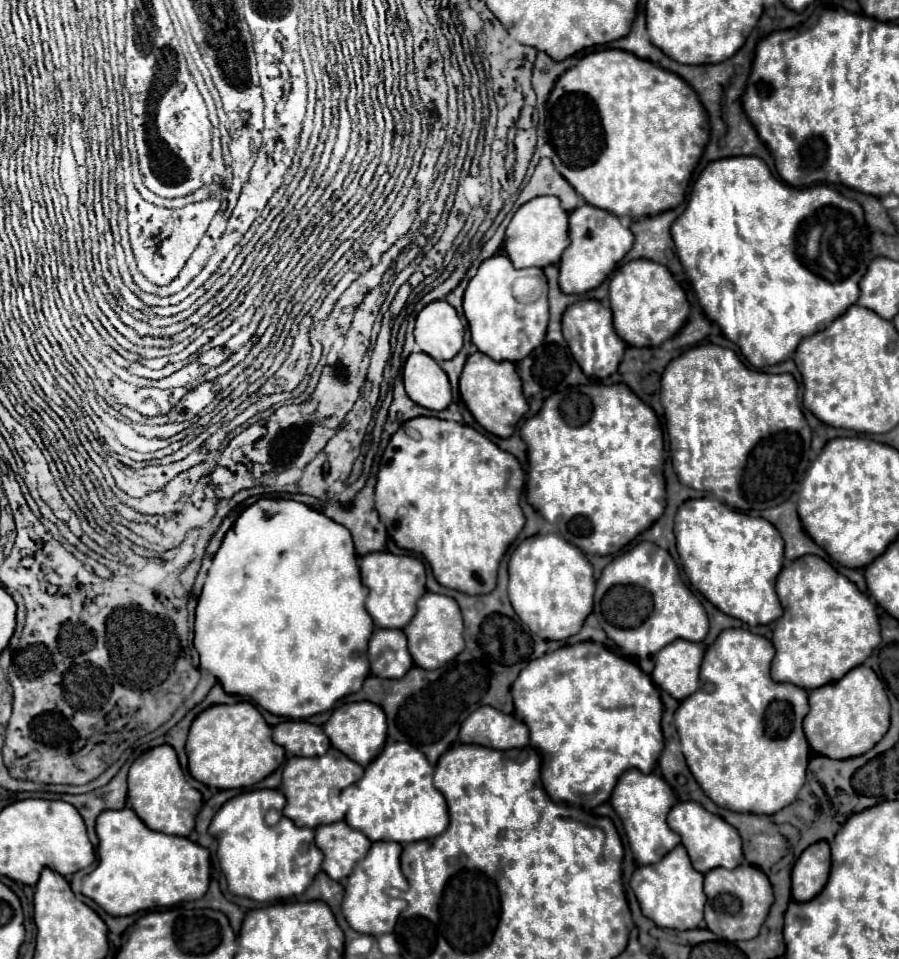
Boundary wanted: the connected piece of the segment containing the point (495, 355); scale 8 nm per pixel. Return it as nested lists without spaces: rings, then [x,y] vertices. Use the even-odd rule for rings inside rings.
[[[496,254],[496,256],[492,256],[492,258],[488,258],[488,260],[484,260],[482,264],[480,264],[480,268],[478,268],[478,272],[476,272],[476,276],[470,280],[470,284],[468,284],[468,288],[466,288],[466,292],[464,292],[464,316],[466,316],[466,320],[468,320],[468,326],[470,326],[470,334],[472,334],[472,344],[482,352],[482,354],[486,354],[486,356],[490,356],[492,360],[498,360],[498,362],[502,362],[502,360],[510,360],[510,362],[520,362],[522,358],[526,358],[534,348],[538,348],[540,344],[542,344],[542,340],[544,340],[544,336],[546,336],[546,328],[548,328],[548,300],[546,300],[546,282],[544,282],[544,272],[540,270],[540,268],[524,268],[524,270],[516,270],[514,266],[512,266],[512,262],[506,258],[506,256],[502,256],[502,254]],[[524,276],[538,276],[538,278],[542,278],[542,280],[528,280],[528,282],[516,282],[516,280],[520,280],[520,278],[524,278]]]

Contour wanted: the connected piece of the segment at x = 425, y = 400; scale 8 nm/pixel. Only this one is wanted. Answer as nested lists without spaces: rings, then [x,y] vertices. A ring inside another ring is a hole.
[[[424,352],[410,354],[404,364],[404,386],[412,402],[428,410],[444,410],[452,400],[446,372]]]

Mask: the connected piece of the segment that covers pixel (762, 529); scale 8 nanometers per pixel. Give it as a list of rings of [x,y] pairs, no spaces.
[[[716,498],[686,500],[674,518],[679,562],[690,581],[720,612],[734,616],[748,626],[770,624],[782,616],[776,596],[776,576],[784,564],[784,540],[764,518],[752,518],[732,510]]]

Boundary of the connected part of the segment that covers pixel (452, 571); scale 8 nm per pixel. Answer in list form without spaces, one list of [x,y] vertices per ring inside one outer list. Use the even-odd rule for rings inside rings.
[[[418,416],[404,422],[390,438],[376,480],[376,510],[396,546],[424,556],[432,566],[434,578],[446,588],[468,596],[496,588],[500,560],[524,526],[524,514],[518,504],[524,472],[512,454],[500,450],[466,424]]]

